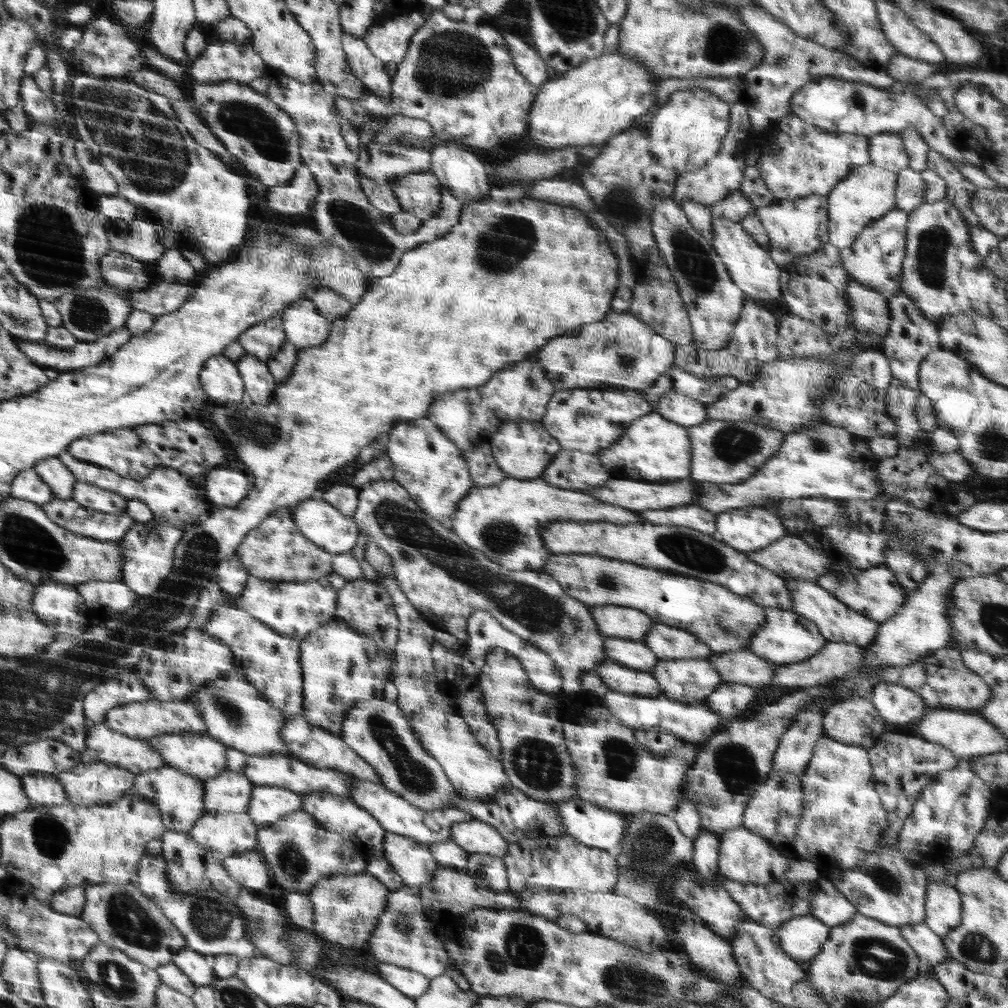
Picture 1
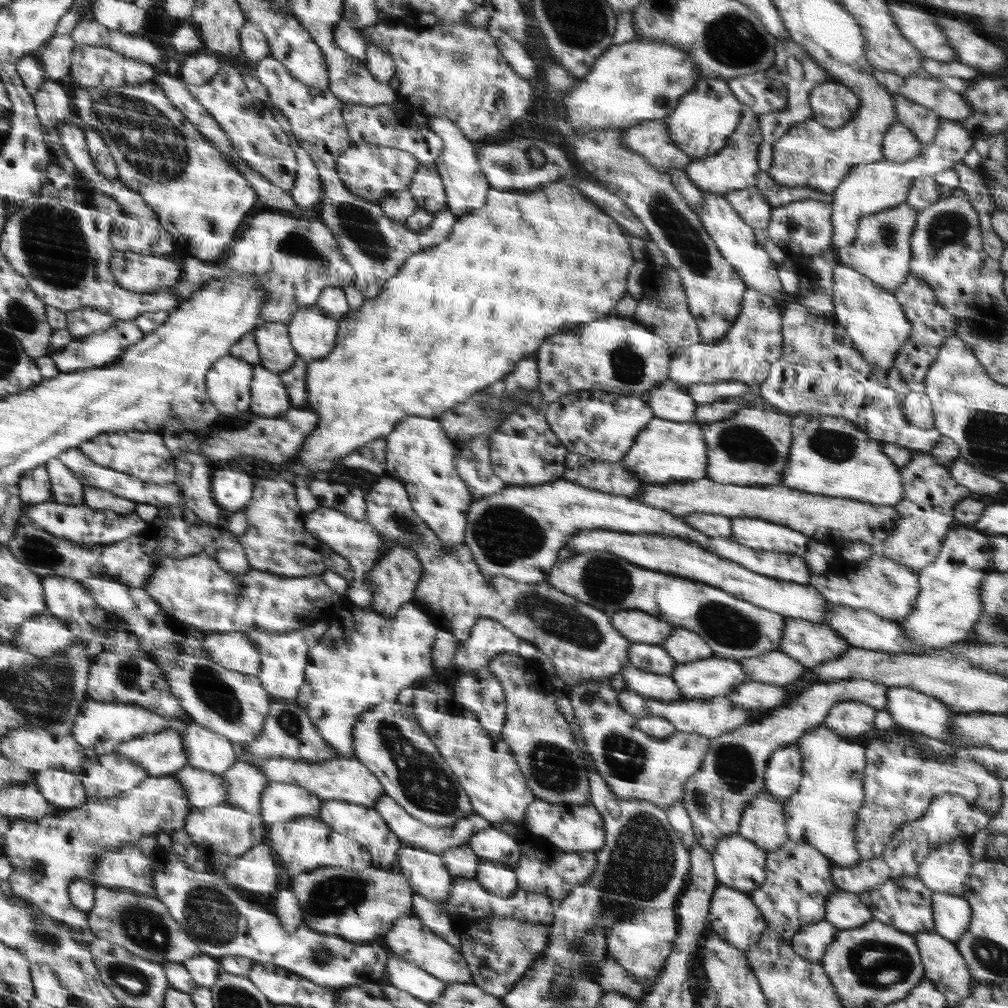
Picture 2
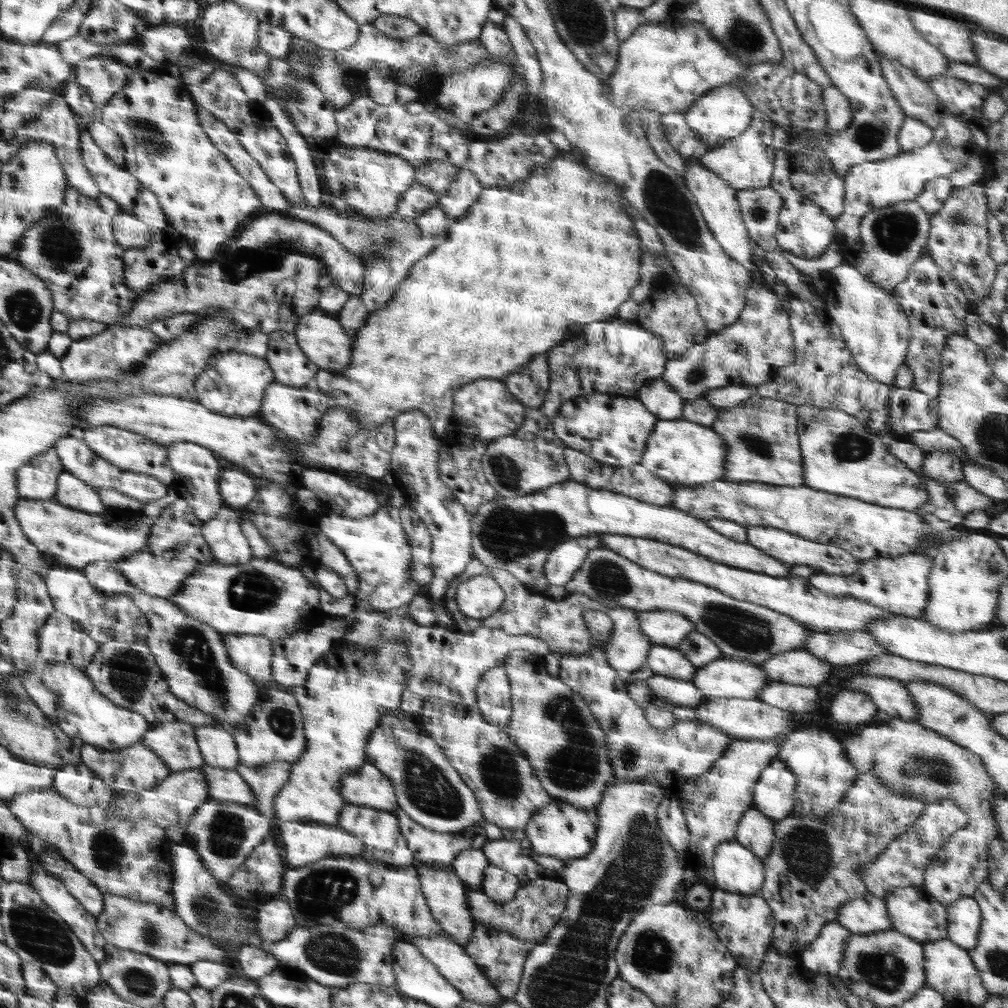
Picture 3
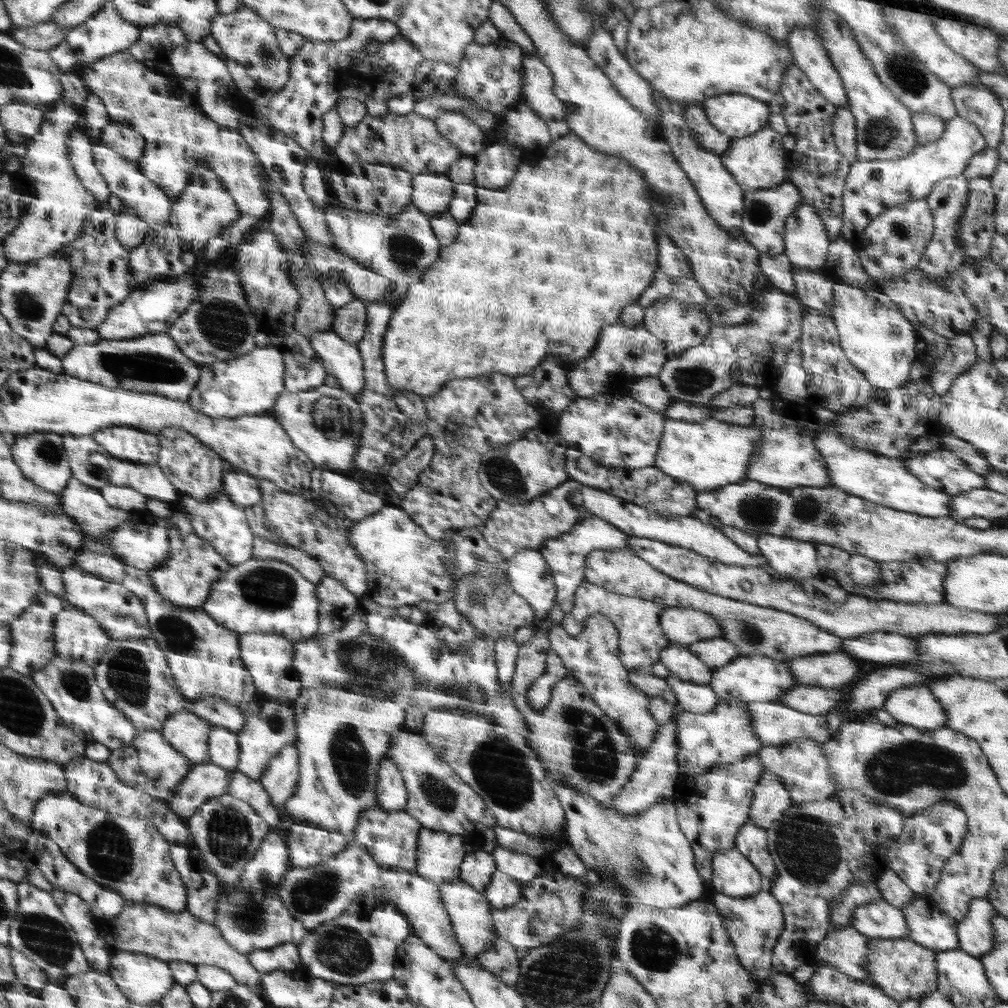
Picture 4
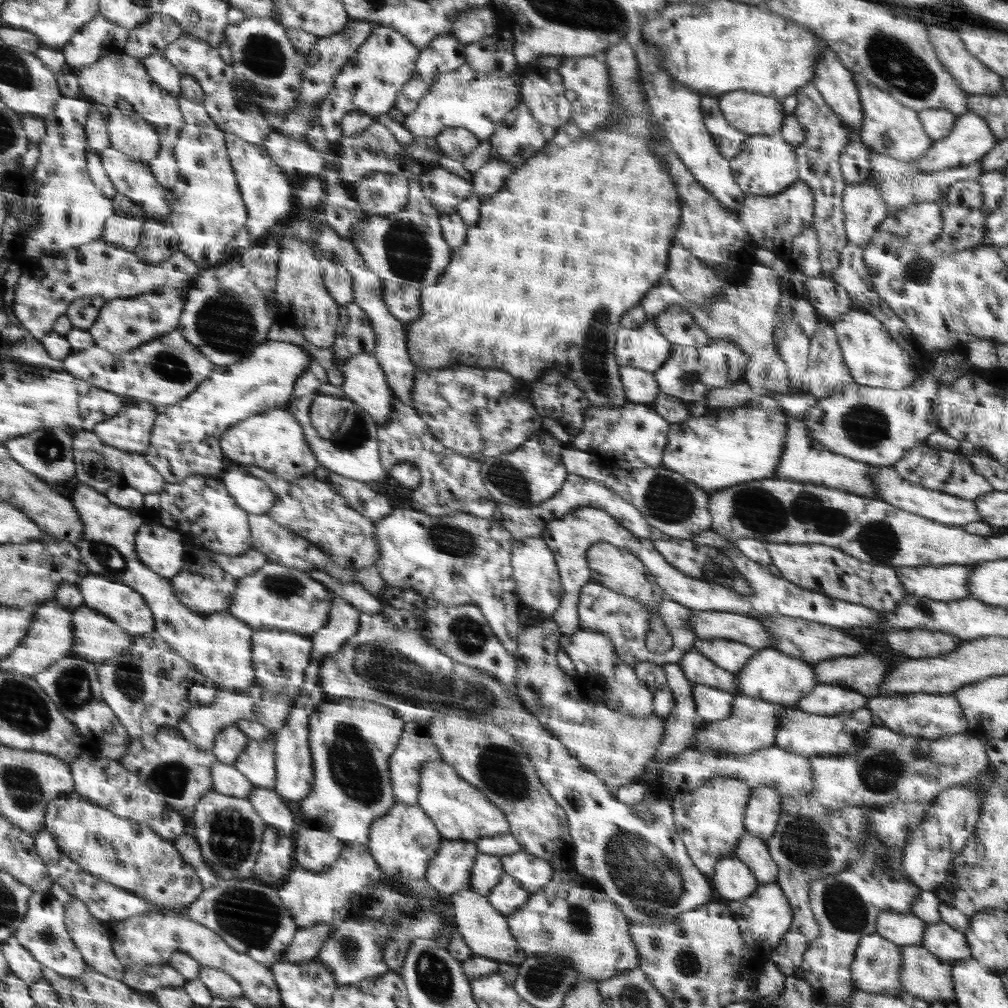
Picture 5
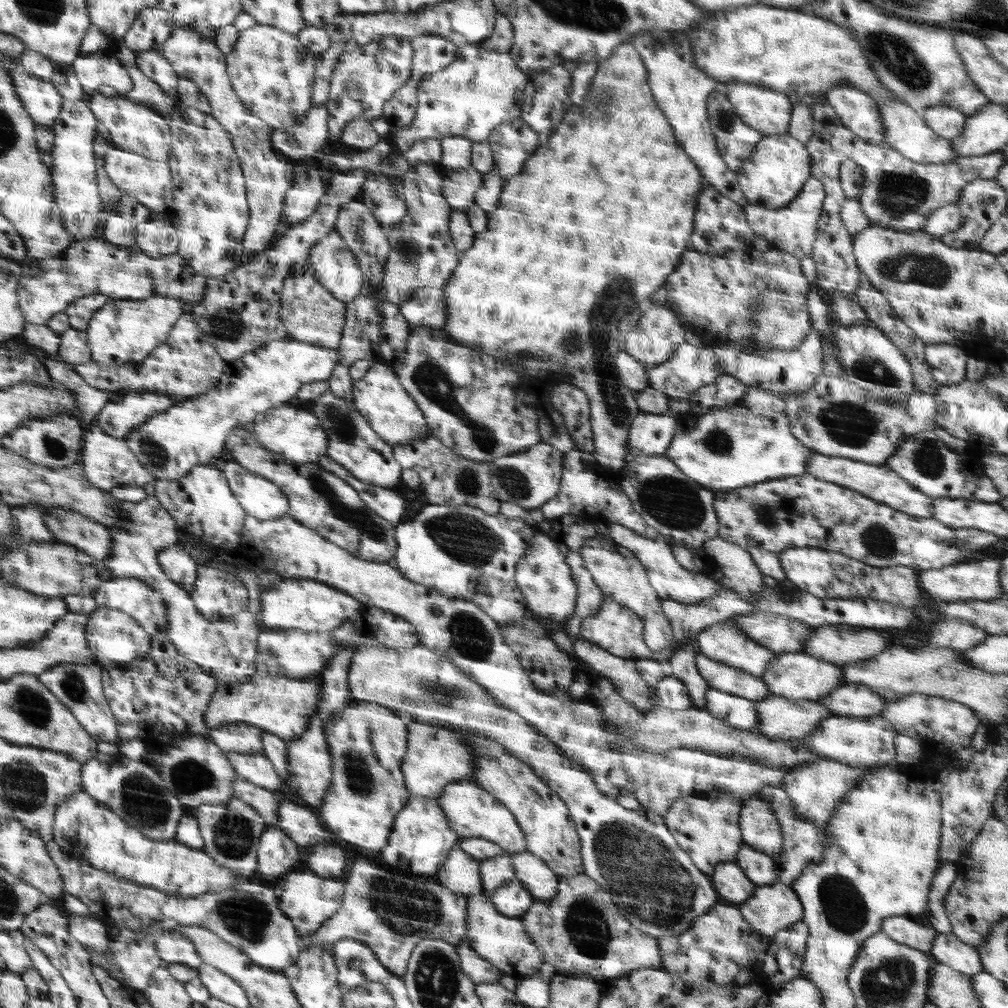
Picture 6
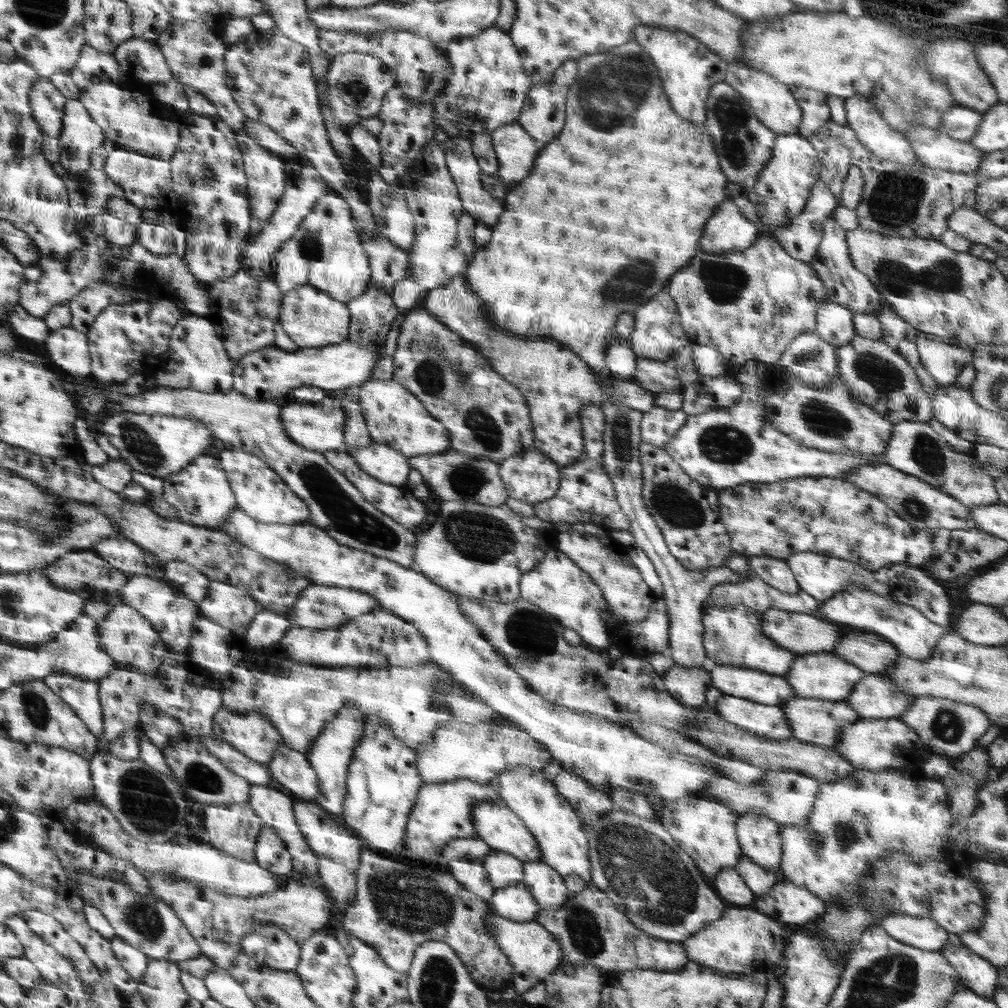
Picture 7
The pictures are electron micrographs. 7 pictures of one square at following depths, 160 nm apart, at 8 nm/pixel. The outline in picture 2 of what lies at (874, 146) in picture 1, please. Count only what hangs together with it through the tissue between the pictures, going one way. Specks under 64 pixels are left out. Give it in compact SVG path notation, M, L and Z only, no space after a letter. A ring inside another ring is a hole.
M894 122L885 132L883 138L883 158L894 162L907 162L919 155L921 146L921 142L910 129L902 123Z

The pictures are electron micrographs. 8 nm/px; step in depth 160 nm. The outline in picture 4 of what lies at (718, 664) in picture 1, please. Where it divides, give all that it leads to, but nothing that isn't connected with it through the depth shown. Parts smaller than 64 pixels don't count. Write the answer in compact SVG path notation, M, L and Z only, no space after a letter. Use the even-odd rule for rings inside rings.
M843 652L804 655L786 661L786 667L799 685L826 689L845 688L860 674L858 660Z

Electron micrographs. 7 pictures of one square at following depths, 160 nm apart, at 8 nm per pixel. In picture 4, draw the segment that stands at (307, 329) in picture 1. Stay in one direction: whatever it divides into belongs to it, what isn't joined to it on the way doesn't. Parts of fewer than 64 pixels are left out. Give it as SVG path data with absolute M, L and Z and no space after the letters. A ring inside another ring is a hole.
M320 331L309 338L312 350L331 374L338 379L342 390L355 396L366 385L366 374L363 369L363 357L359 347L348 343L340 334Z

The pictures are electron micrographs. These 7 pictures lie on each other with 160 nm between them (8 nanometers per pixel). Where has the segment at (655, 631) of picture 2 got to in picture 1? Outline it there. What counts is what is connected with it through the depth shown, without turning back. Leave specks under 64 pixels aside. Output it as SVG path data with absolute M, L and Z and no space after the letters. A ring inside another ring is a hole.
M589 605L599 633L606 637L642 641L656 622L651 615L632 607Z

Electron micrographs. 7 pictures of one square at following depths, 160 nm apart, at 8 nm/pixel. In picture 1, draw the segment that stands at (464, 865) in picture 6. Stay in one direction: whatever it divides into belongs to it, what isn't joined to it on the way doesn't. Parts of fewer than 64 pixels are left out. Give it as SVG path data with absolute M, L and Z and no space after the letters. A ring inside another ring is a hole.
M354 779L352 782L352 794L350 800L356 805L364 807L378 822L381 822L387 832L399 834L412 840L431 845L451 840L451 828L456 823L471 821L471 814L465 810L458 810L455 806L447 809L434 809L432 811L422 810L420 807L412 806L406 799L400 798L394 791L388 791L382 783L368 782Z

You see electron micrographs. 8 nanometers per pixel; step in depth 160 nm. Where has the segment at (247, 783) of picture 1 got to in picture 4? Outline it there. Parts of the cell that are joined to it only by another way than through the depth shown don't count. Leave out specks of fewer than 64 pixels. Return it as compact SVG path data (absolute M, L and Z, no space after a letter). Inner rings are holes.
M295 742L284 746L259 781L274 806L284 805L296 794L299 789L299 751Z

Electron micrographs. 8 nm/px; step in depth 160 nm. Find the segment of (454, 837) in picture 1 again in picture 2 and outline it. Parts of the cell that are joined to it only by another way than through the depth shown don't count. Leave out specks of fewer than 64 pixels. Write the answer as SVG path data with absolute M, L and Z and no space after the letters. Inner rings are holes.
M493 826L474 834L467 842L483 860L490 860L512 866L521 857L521 846L516 838L500 832Z

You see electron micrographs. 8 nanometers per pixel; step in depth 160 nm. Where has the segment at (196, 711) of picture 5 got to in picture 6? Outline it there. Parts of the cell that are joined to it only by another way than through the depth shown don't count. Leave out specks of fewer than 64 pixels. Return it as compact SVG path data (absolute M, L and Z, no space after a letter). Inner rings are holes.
M320 672L312 677L304 679L280 678L255 678L248 679L244 686L238 684L218 682L218 690L211 703L207 706L207 717L204 723L208 724L210 732L233 723L249 723L267 731L287 742L293 738L300 737L312 724L312 718L316 716L320 698L322 698L322 677Z

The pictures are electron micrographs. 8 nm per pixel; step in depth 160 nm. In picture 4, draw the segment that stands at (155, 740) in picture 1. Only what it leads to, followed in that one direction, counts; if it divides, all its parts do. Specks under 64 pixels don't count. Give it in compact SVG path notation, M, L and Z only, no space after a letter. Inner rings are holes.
M213 726L210 734L210 761L216 763L216 766L236 770L239 753L237 733L220 726Z

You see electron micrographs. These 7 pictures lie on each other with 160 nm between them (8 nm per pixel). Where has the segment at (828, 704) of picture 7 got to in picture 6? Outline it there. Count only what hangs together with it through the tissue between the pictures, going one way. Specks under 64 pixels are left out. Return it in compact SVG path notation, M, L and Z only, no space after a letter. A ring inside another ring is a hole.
M770 697L754 702L760 724L754 731L764 737L794 740L810 736L818 724L832 718L832 710L815 701L794 701L783 697Z

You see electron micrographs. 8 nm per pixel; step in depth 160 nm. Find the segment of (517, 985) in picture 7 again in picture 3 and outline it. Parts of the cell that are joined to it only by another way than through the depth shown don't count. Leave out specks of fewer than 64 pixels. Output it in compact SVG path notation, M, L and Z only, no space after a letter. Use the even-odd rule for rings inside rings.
M415 862L415 869L418 870L419 881L422 883L422 891L426 895L427 905L431 909L436 922L443 927L444 932L456 943L469 943L474 934L474 923L468 910L466 901L467 887L459 879L453 870L448 868L436 869L428 865Z

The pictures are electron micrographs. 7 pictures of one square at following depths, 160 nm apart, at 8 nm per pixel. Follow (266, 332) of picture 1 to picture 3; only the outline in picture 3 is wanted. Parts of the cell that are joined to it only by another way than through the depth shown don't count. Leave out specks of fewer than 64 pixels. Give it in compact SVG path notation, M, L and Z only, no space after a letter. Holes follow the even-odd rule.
M276 331L268 335L268 340L265 358L274 370L275 380L291 387L313 385L320 368L300 350L295 334Z

